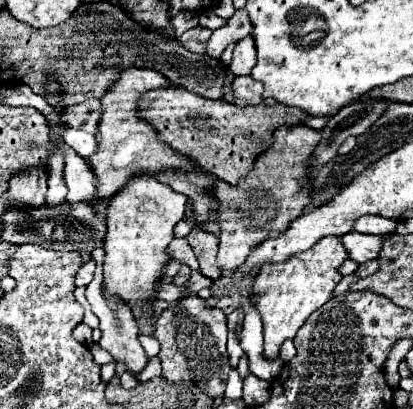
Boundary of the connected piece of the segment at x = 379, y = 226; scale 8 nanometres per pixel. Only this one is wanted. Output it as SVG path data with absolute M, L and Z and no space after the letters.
M367 215L367 217L359 217L355 221L355 231L359 233L379 235L379 237L385 237L389 233L393 233L397 229L397 221L393 219L385 219L385 217L377 215Z

